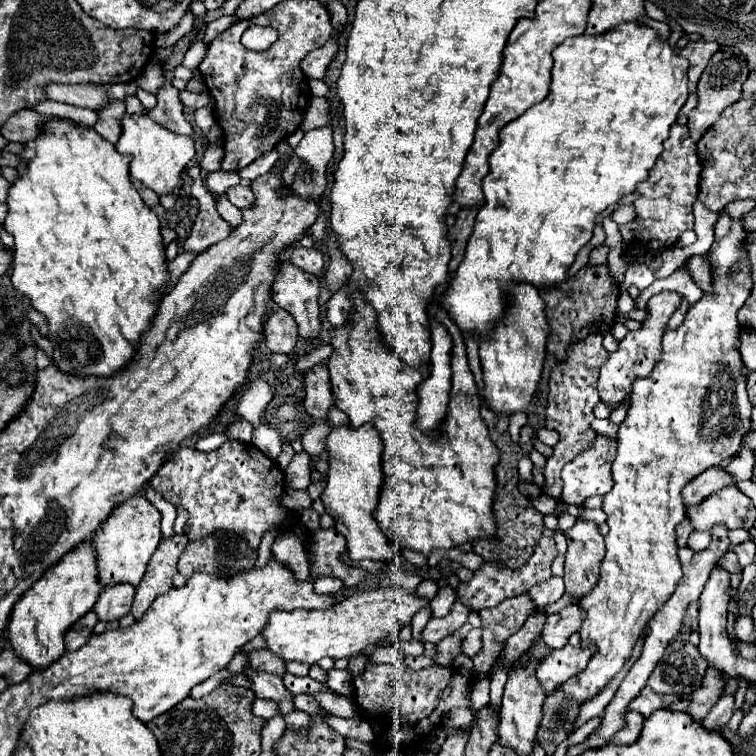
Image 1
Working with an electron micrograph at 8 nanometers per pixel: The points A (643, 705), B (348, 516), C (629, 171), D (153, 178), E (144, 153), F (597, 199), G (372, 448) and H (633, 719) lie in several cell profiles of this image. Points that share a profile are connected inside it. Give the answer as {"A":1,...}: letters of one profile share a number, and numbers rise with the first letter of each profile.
{"A":1,"B":2,"C":3,"D":4,"E":4,"F":3,"G":2,"H":5}

